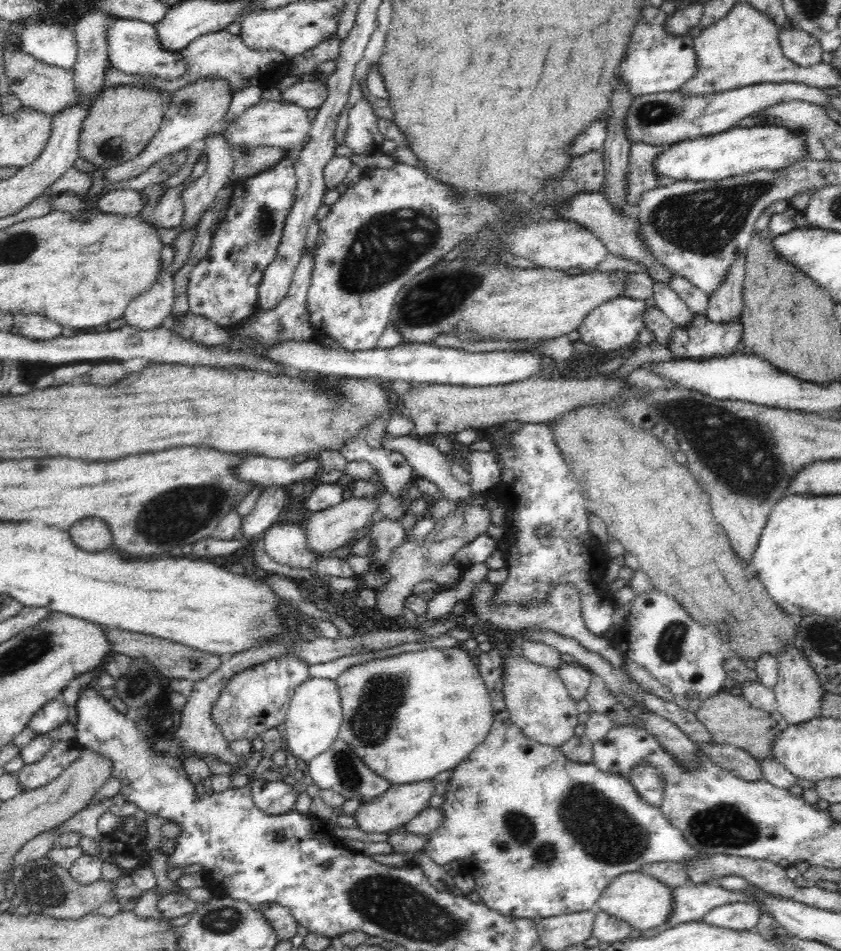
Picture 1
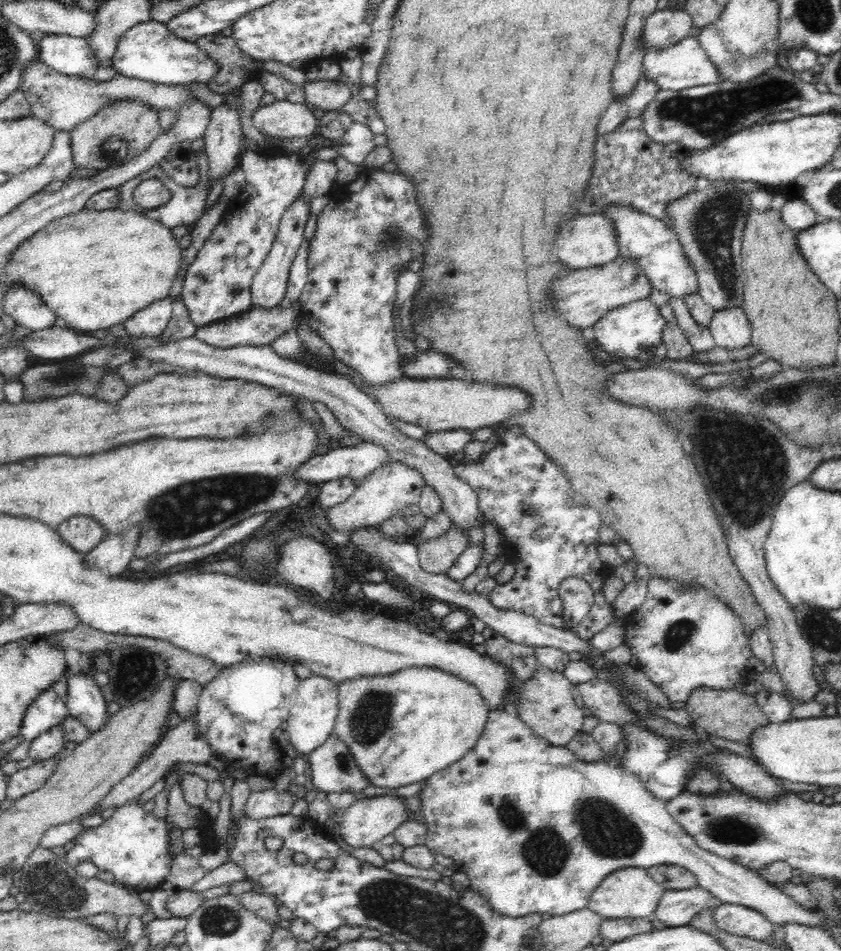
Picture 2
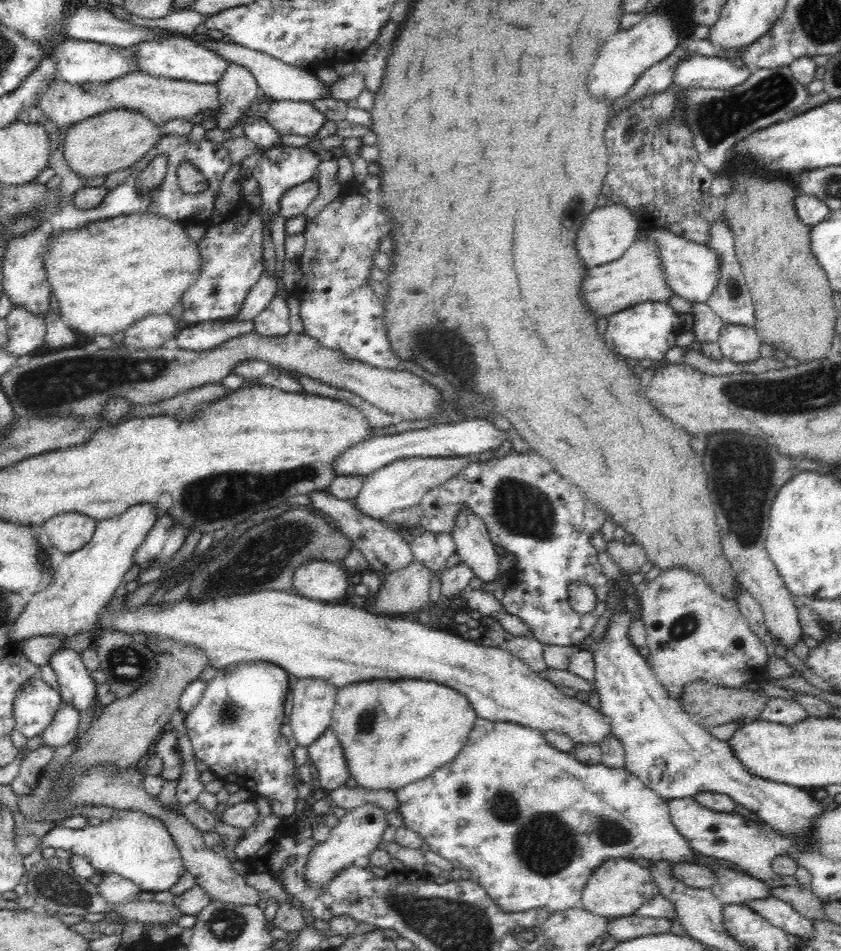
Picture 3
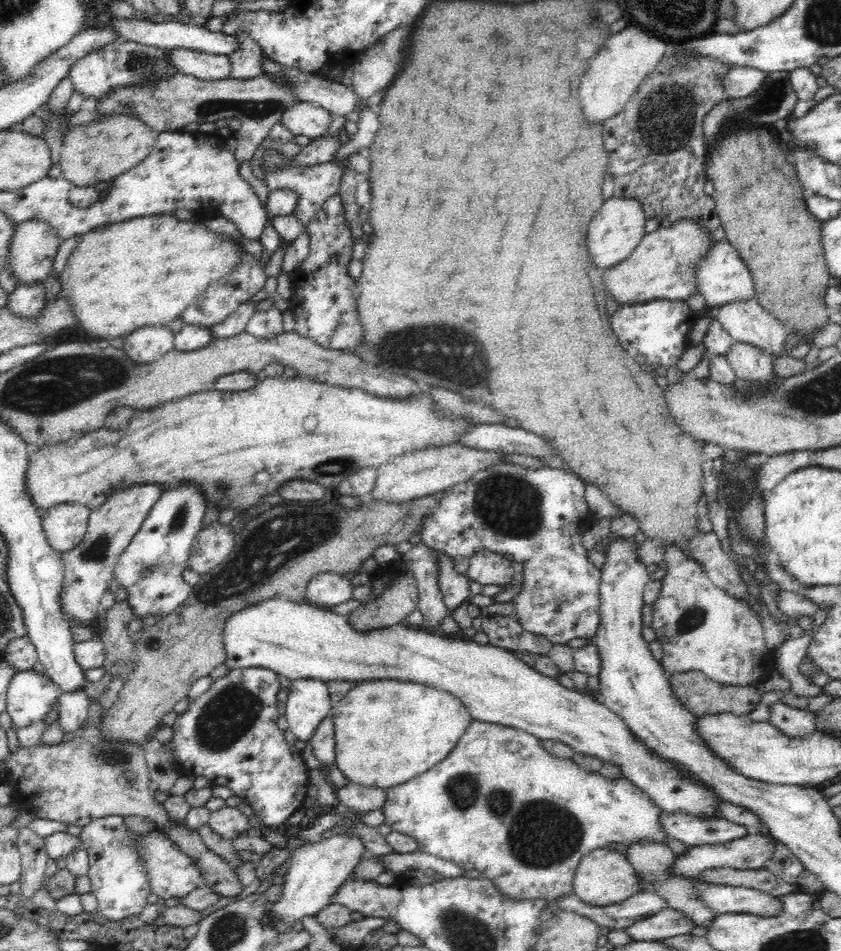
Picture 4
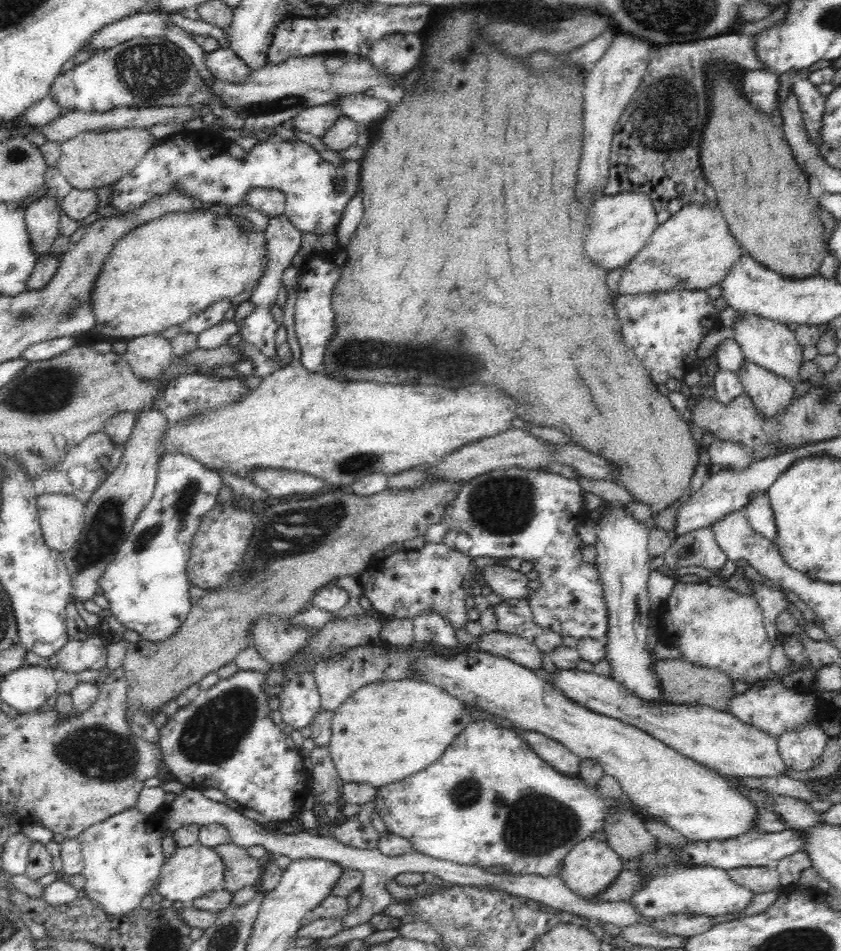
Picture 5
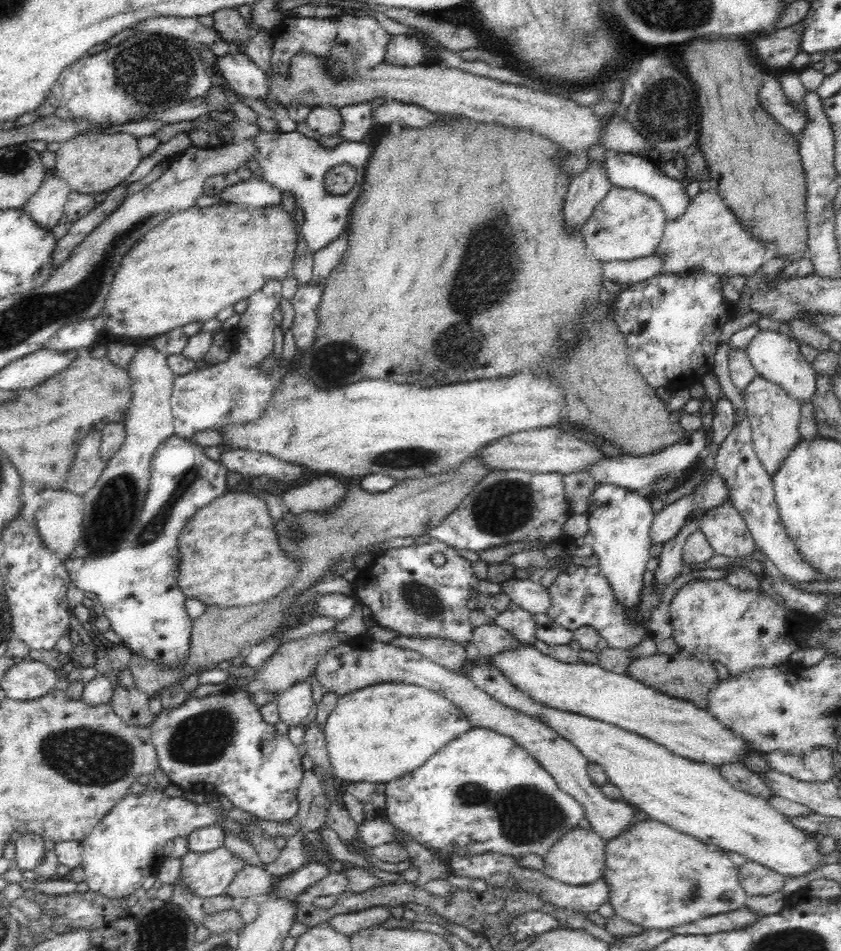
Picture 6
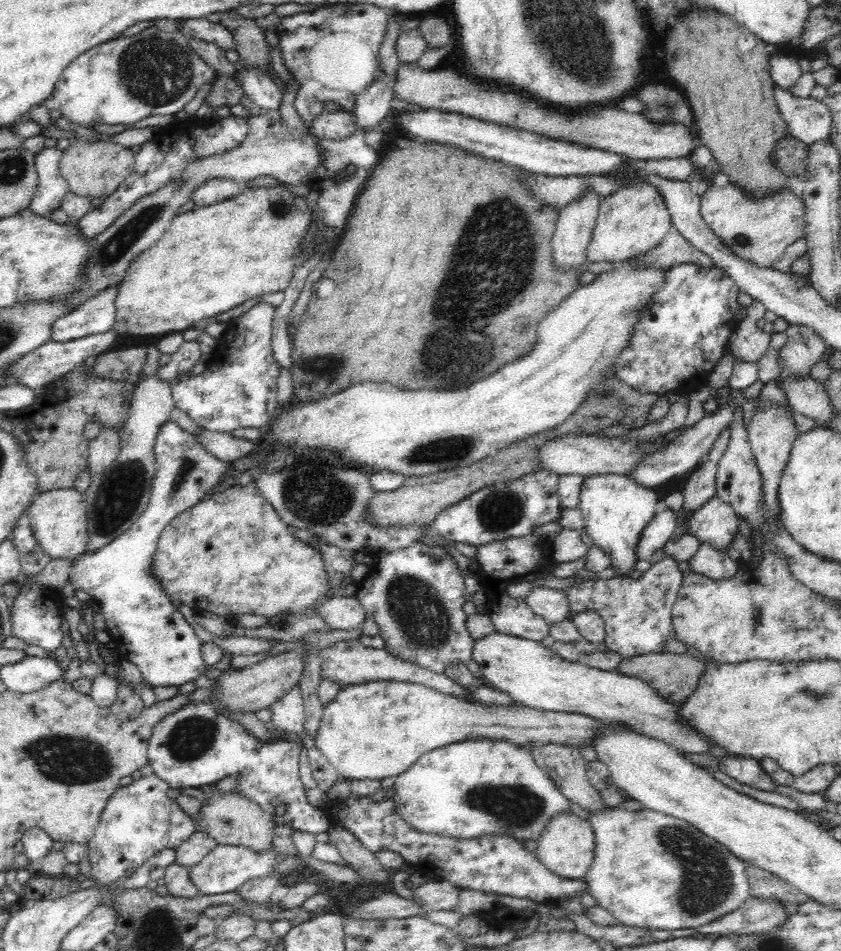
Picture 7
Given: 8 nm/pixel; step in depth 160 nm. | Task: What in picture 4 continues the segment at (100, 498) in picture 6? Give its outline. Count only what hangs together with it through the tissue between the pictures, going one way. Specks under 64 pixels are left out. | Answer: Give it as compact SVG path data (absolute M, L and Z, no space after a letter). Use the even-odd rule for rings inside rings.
M144 326L126 336L124 353L136 364L148 364L175 349L175 334L167 326ZM155 484L120 488L110 493L98 508L91 509L84 538L76 548L62 553L65 572L60 605L70 620L75 618L79 622L90 622L97 617L102 594L114 581L113 572L118 557L130 544L162 492L161 487Z

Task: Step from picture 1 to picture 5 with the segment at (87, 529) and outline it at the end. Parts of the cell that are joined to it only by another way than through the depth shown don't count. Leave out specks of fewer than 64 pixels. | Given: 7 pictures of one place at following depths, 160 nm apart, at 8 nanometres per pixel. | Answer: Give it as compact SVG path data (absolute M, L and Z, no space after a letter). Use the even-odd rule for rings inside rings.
M44 493L37 498L39 523L48 548L61 553L76 544L85 522L85 503L69 494Z

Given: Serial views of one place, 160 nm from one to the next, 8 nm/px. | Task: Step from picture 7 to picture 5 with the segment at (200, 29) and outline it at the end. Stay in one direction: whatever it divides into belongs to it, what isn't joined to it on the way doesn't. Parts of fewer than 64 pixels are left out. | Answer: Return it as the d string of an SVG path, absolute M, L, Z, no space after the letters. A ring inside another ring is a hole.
M165 12L140 13L120 18L112 24L100 28L82 50L93 48L95 52L111 49L131 38L165 36L166 26L170 24L170 14Z

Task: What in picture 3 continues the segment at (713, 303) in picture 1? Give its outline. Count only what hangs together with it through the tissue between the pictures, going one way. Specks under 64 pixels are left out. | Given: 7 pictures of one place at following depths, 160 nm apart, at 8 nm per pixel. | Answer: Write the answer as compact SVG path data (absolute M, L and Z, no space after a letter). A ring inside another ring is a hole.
M723 324L719 346L723 358L732 362L752 362L760 358L761 341L754 328Z

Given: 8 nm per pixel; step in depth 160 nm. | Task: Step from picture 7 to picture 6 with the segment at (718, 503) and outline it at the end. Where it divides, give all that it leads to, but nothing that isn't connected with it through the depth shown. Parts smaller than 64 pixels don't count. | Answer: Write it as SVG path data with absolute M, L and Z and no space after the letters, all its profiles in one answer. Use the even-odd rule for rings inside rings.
M730 502L705 512L699 529L716 554L750 558L749 555L757 548L746 521Z

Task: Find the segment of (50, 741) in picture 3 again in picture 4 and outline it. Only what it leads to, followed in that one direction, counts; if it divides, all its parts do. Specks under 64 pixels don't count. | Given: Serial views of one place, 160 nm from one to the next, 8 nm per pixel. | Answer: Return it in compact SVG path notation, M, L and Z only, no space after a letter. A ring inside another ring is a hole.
M84 690L76 692L62 693L59 696L59 726L62 728L64 738L72 737L72 734L83 727L83 723L88 718L88 708L90 708L88 694Z

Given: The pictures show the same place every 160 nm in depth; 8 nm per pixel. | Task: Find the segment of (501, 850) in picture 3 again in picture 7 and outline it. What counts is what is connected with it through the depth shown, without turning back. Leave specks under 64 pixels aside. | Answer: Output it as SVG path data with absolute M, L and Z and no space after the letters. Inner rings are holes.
M503 738L468 739L424 754L410 770L396 777L392 800L395 811L417 832L468 840L487 834L508 835L518 841L537 841L552 818L570 811L564 796L548 775L536 765L528 749Z

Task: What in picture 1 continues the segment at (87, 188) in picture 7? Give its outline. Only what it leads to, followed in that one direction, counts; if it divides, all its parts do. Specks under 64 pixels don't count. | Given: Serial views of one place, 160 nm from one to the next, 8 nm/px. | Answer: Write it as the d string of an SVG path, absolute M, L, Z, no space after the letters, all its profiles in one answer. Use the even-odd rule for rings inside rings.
M141 85L104 88L82 121L79 156L103 169L134 159L158 132L165 112L165 99L153 88Z

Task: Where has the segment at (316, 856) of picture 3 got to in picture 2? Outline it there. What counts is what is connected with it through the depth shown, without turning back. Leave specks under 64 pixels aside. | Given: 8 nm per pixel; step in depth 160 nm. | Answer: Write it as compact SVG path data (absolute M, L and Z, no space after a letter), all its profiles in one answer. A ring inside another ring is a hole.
M380 795L376 797L365 797L355 800L352 806L343 810L343 814L338 816L339 837L352 846L352 848L373 848L389 834L393 834L394 830L408 820L408 810L404 801L395 795Z

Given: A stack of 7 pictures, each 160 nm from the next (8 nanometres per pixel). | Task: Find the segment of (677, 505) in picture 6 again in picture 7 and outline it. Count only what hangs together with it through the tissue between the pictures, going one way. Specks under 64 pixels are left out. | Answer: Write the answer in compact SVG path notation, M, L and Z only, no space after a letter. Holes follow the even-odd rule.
M672 509L656 513L639 534L639 541L635 546L636 558L647 561L656 550L664 546L673 535L675 527L675 512Z

